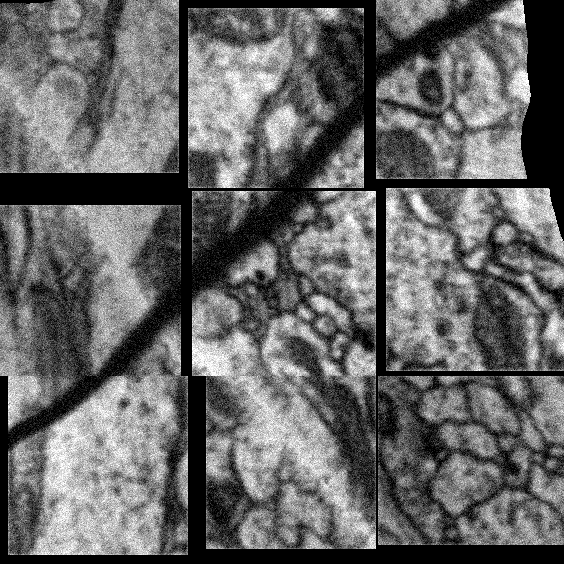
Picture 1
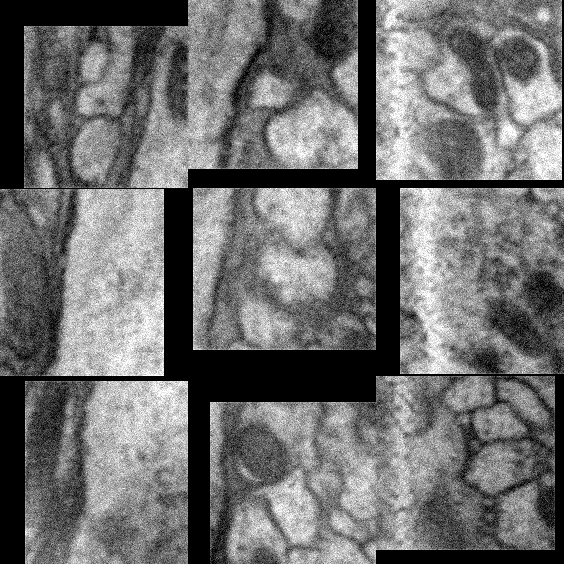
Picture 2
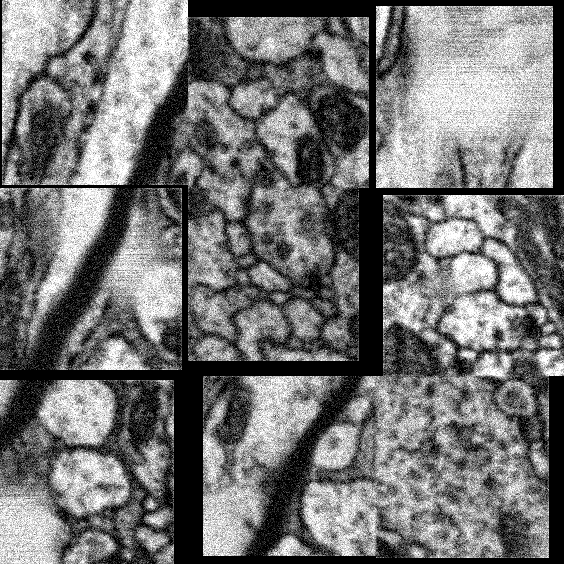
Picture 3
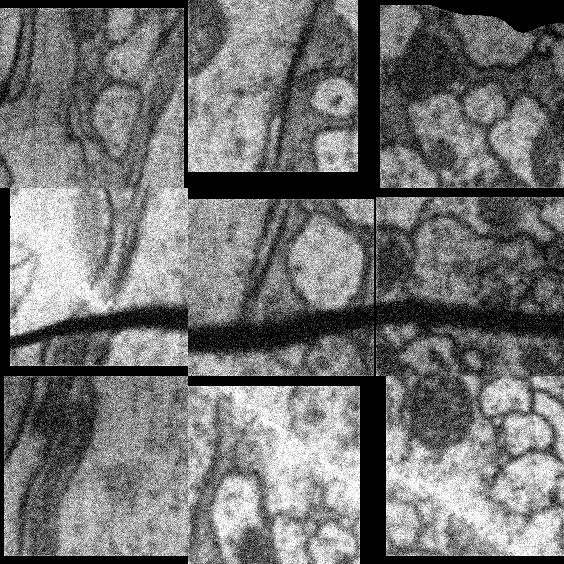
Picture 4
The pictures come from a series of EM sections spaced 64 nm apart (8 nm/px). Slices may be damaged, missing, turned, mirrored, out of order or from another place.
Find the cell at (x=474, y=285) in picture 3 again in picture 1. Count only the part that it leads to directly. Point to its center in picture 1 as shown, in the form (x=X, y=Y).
(x=471, y=438)

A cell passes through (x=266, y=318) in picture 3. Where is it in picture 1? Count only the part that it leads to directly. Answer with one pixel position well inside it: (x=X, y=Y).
(x=295, y=508)

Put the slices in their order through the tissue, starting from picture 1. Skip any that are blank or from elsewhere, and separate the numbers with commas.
1, 2, 4, 3

